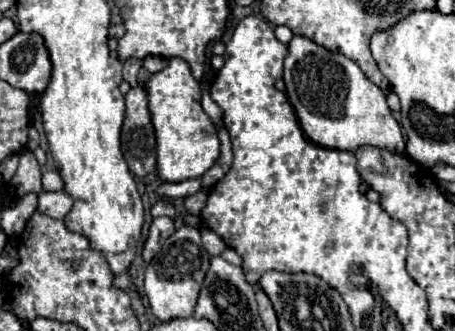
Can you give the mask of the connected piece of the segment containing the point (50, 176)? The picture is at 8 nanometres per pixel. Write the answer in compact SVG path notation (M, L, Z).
M51 170L51 172L43 172L43 188L49 192L59 192L65 188L63 176L59 170Z

